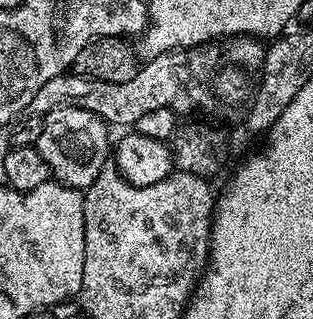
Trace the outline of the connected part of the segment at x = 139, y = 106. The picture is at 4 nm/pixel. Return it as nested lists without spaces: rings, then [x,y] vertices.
[[[235,36],[151,56],[139,67],[135,76],[119,84],[63,74],[52,78],[52,82],[44,82],[44,86],[29,97],[28,108],[30,104],[31,113],[45,114],[67,104],[94,112],[110,126],[133,126],[136,118],[165,108],[170,108],[182,118],[193,112],[230,112],[233,108],[241,109],[247,103],[252,85],[262,71],[266,50],[267,45],[261,39]]]

